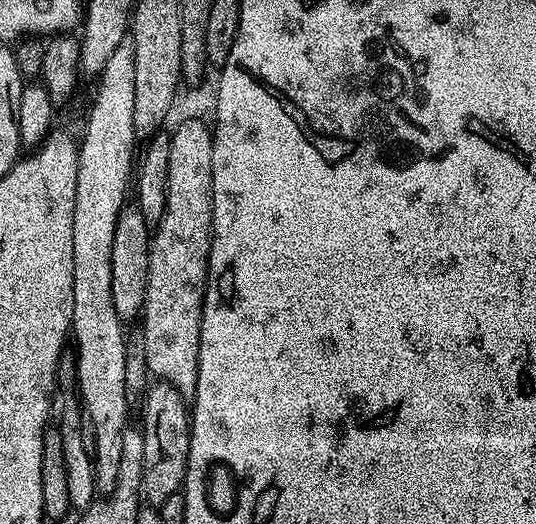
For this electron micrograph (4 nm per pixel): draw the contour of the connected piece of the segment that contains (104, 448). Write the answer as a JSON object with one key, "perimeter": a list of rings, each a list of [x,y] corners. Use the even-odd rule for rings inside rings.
{"perimeter":[[[122,41],[115,52],[111,52],[103,72],[99,76],[101,82],[97,86],[97,95],[93,98],[93,107],[89,110],[89,119],[85,122],[85,139],[82,137],[79,142],[77,152],[77,183],[75,184],[75,216],[73,217],[73,324],[71,327],[72,341],[77,341],[77,354],[75,361],[77,363],[77,381],[76,389],[79,391],[80,401],[83,403],[83,413],[91,418],[95,424],[95,444],[91,449],[93,455],[93,477],[97,484],[97,494],[109,496],[116,487],[116,481],[119,475],[119,459],[122,457],[123,432],[130,425],[129,419],[129,398],[125,395],[125,330],[121,317],[115,312],[115,304],[111,300],[111,240],[115,236],[115,220],[119,216],[121,207],[126,205],[125,189],[130,189],[131,175],[135,170],[135,150],[133,154],[133,144],[137,140],[134,125],[134,99],[135,99],[135,48],[132,41]]]}

